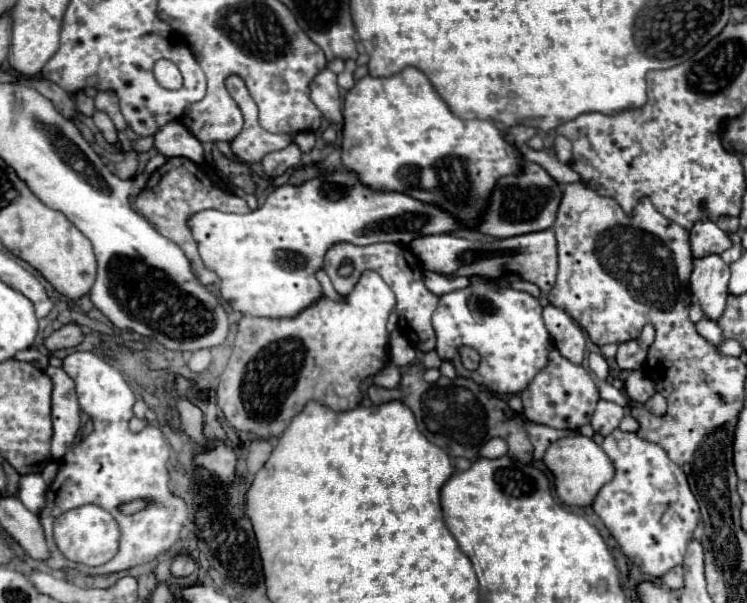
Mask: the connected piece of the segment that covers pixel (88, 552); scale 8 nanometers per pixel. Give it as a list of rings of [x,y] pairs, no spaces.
[[[83,505],[83,507],[71,509],[65,515],[55,519],[55,543],[67,559],[85,563],[85,565],[101,565],[103,555],[105,555],[105,541],[119,539],[119,527],[117,527],[117,521],[113,519],[113,515],[109,515],[109,525],[107,525],[105,513],[101,511],[101,507],[97,507],[95,511],[97,511],[97,515],[93,513],[93,505]]]

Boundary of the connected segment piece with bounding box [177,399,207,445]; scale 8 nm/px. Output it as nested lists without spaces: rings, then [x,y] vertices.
[[[179,399],[177,403],[177,409],[181,413],[181,427],[185,429],[185,433],[195,439],[197,443],[207,443],[205,437],[203,437],[203,417],[201,417],[201,411],[189,403],[187,399]]]

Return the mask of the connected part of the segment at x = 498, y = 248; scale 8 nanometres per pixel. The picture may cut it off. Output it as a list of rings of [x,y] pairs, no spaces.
[[[553,229],[537,231],[537,233],[525,233],[519,237],[509,239],[495,239],[489,235],[479,233],[443,233],[443,235],[425,235],[413,239],[409,243],[411,251],[421,259],[423,267],[433,273],[449,275],[449,277],[471,277],[471,275],[483,275],[483,277],[499,277],[503,273],[519,273],[521,279],[531,281],[541,287],[541,291],[551,291],[557,277],[557,241]]]

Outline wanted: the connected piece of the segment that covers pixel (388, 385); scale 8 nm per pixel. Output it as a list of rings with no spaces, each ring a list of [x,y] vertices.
[[[389,363],[379,375],[373,377],[373,383],[379,385],[379,387],[385,387],[385,389],[393,389],[393,387],[397,387],[399,381],[401,381],[401,371],[399,371],[393,363]]]

